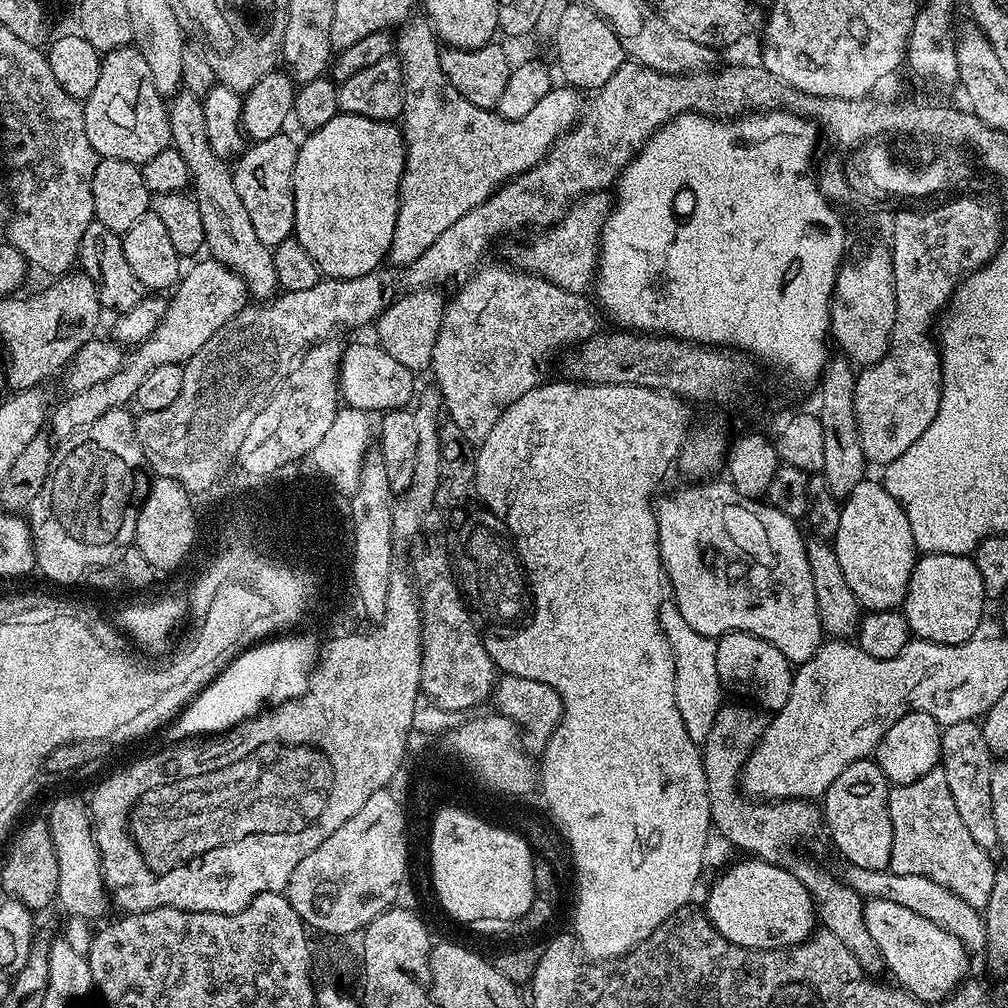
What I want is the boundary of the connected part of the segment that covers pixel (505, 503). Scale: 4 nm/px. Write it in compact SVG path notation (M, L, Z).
M547 382L537 384L534 390L522 394L522 398L518 398L518 402L511 404L502 414L502 418L498 418L498 422L494 422L490 434L486 434L486 438L479 441L478 448L480 448L480 453L477 451L474 456L476 462L474 492L477 497L480 495L478 500L484 507L495 505L496 511L508 509L509 523L513 531L516 532L516 536L519 536L520 548L523 549L524 559L527 560L528 568L531 568L533 584L536 585L536 596L539 597L537 601L539 612L536 614L536 622L523 635L515 636L513 639L491 639L490 643L486 645L486 650L490 654L492 661L498 666L502 666L503 671L507 675L517 676L518 678L534 678L534 682L546 682L562 698L564 713L560 719L560 724L554 730L552 737L546 742L544 751L539 753L538 756L538 788L541 793L544 791L544 800L548 803L549 814L552 815L553 821L551 820L551 823L555 825L561 837L566 841L566 848L570 853L571 863L572 860L576 863L576 884L580 887L580 901L576 904L576 932L574 931L574 936L578 941L579 951L583 955L585 952L588 955L585 957L589 961L595 962L598 960L615 960L618 956L625 956L631 948L636 948L650 934L654 934L654 930L658 930L658 926L662 926L662 922L666 922L666 918L673 916L679 908L685 907L691 901L688 899L691 898L692 891L695 890L696 883L700 880L700 871L704 868L704 851L708 848L708 831L711 833L714 825L712 815L710 814L710 798L708 797L708 790L706 788L706 770L704 769L702 748L701 745L695 744L692 741L690 734L686 734L686 726L682 726L682 718L678 714L676 691L674 690L674 654L670 650L670 642L666 642L666 636L662 634L662 630L660 629L662 565L660 562L658 542L656 541L656 535L658 534L656 510L654 499L652 500L652 491L655 490L656 483L667 474L668 467L672 463L674 465L677 463L678 457L690 435L690 429L688 429L689 405L681 400L679 396L671 396L669 392L655 392L646 386L638 386L637 384L580 384L579 386L573 386L571 383L568 384L547 384Z

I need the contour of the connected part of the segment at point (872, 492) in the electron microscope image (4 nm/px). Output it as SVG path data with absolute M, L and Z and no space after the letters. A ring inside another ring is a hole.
M865 478L843 501L840 508L838 534L834 541L838 554L838 563L842 566L842 574L846 574L846 583L854 590L854 598L861 609L868 612L891 612L899 609L908 593L908 583L918 559L918 549L914 542L914 534L910 530L910 518L906 518L906 510L900 501L884 489L883 483Z

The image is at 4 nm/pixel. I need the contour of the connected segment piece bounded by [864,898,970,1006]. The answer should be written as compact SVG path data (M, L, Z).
M875 898L865 899L864 917L866 930L874 934L874 942L878 942L878 950L882 950L885 969L892 971L891 979L925 1005L936 1006L948 999L969 975L969 949L958 938L930 922L930 918L922 918L922 914L914 914L914 910L898 906L898 902Z

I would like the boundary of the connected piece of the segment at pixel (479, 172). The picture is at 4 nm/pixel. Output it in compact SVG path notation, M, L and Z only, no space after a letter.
M423 19L420 20L414 21L412 28L402 29L400 36L398 32L398 39L394 44L400 69L404 71L404 173L400 183L398 222L394 226L394 242L387 259L400 264L399 266L410 265L422 258L422 254L426 254L426 250L434 246L434 241L446 230L450 230L450 226L454 226L454 222L458 222L462 214L486 202L514 177L538 166L538 162L544 160L544 155L552 149L552 145L576 123L582 111L581 93L571 86L552 87L546 98L542 98L542 102L538 102L538 106L534 106L534 110L526 114L526 118L517 120L503 120L495 110L479 108L474 106L474 102L466 102L466 98L462 98L462 94L458 94L458 90L450 86L446 74L442 74L442 48L436 33Z

